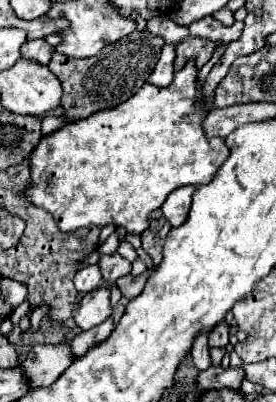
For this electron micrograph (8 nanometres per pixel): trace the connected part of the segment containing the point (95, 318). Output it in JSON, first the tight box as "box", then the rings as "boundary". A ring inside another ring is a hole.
{"box":[73,288,111,330],"boundary":[[[97,288],[97,290],[85,294],[79,300],[77,310],[73,314],[73,320],[81,330],[89,330],[89,328],[101,324],[107,316],[111,316],[109,290],[107,288]]]}

